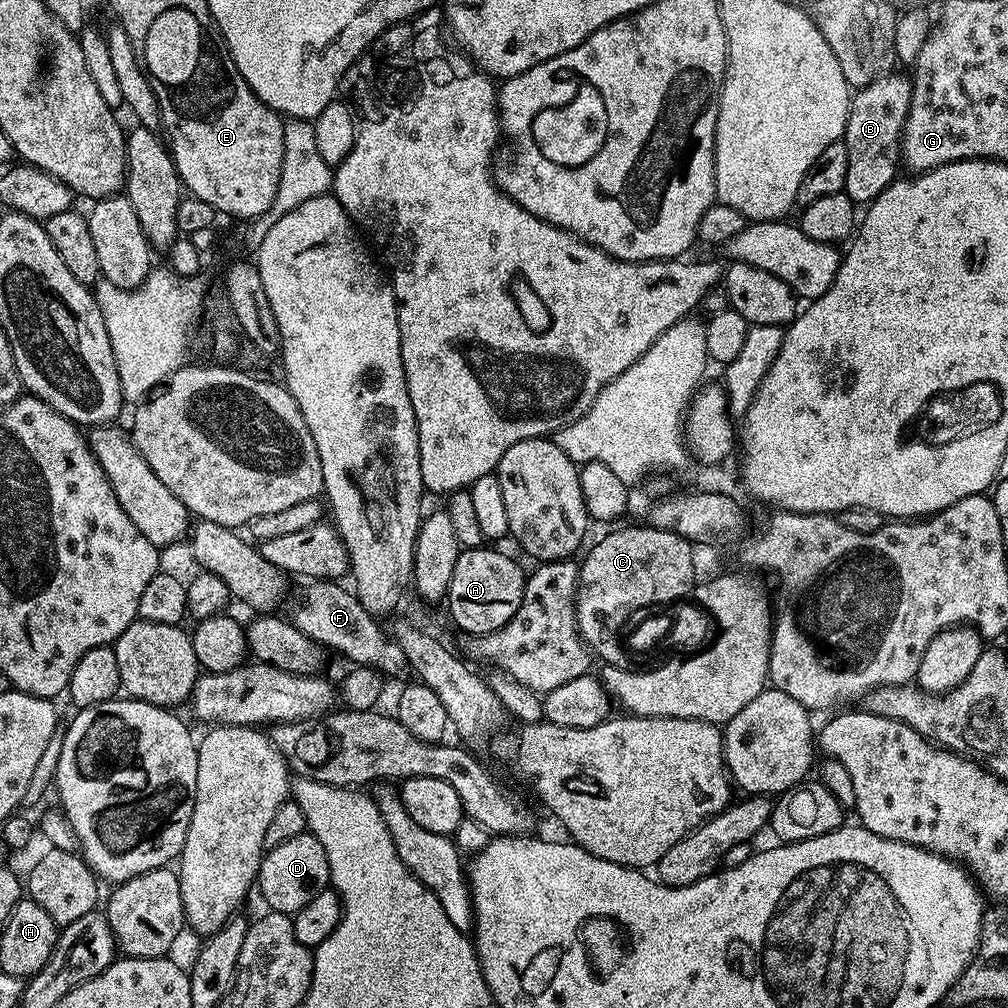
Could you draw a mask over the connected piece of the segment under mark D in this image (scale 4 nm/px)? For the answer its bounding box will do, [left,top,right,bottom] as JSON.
[258,830,329,914]

